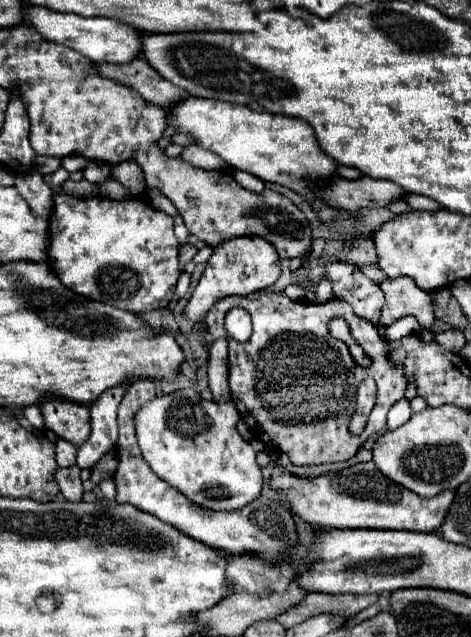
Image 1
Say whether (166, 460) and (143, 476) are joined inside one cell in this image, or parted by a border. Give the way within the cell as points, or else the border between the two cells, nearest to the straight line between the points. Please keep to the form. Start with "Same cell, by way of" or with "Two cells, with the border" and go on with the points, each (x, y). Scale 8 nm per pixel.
Two cells, with the border (135, 434), (139, 449), (149, 467), (154, 471), (154, 474), (157, 474), (163, 481), (169, 483), (171, 487), (176, 487), (182, 494), (186, 495)

